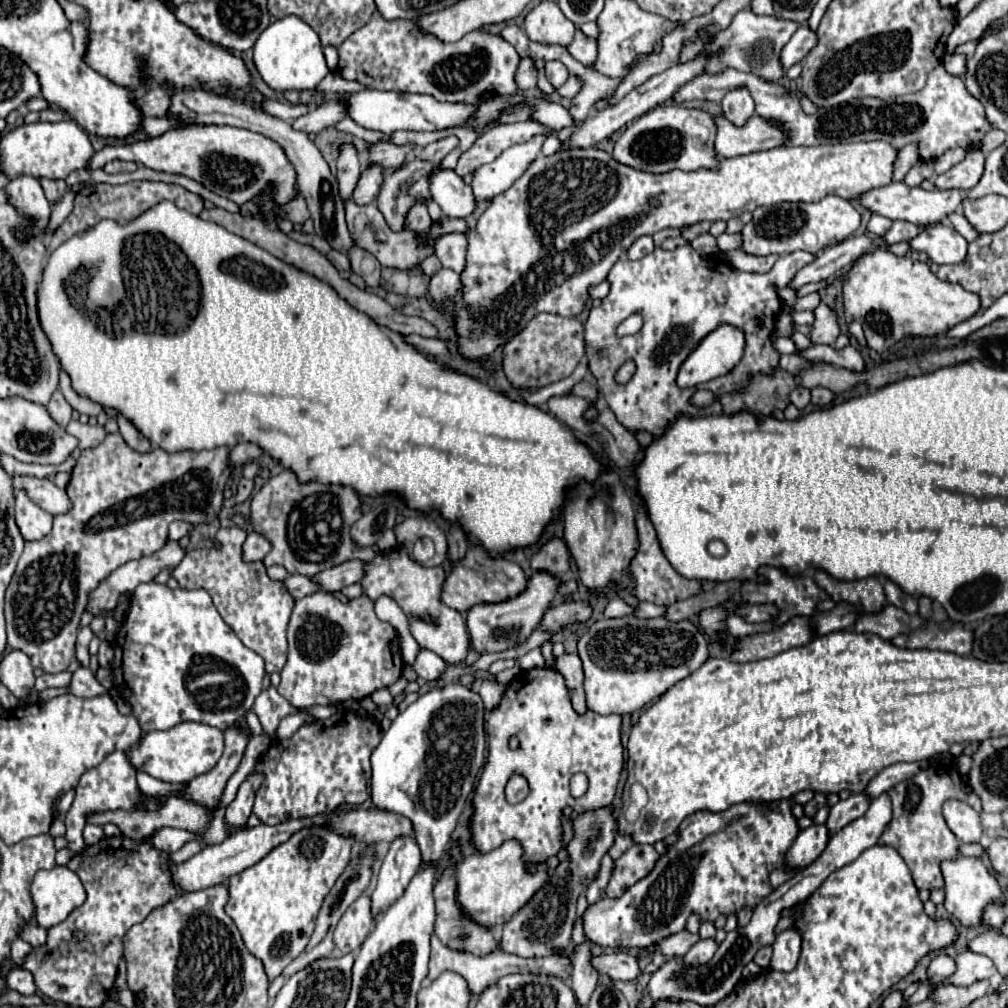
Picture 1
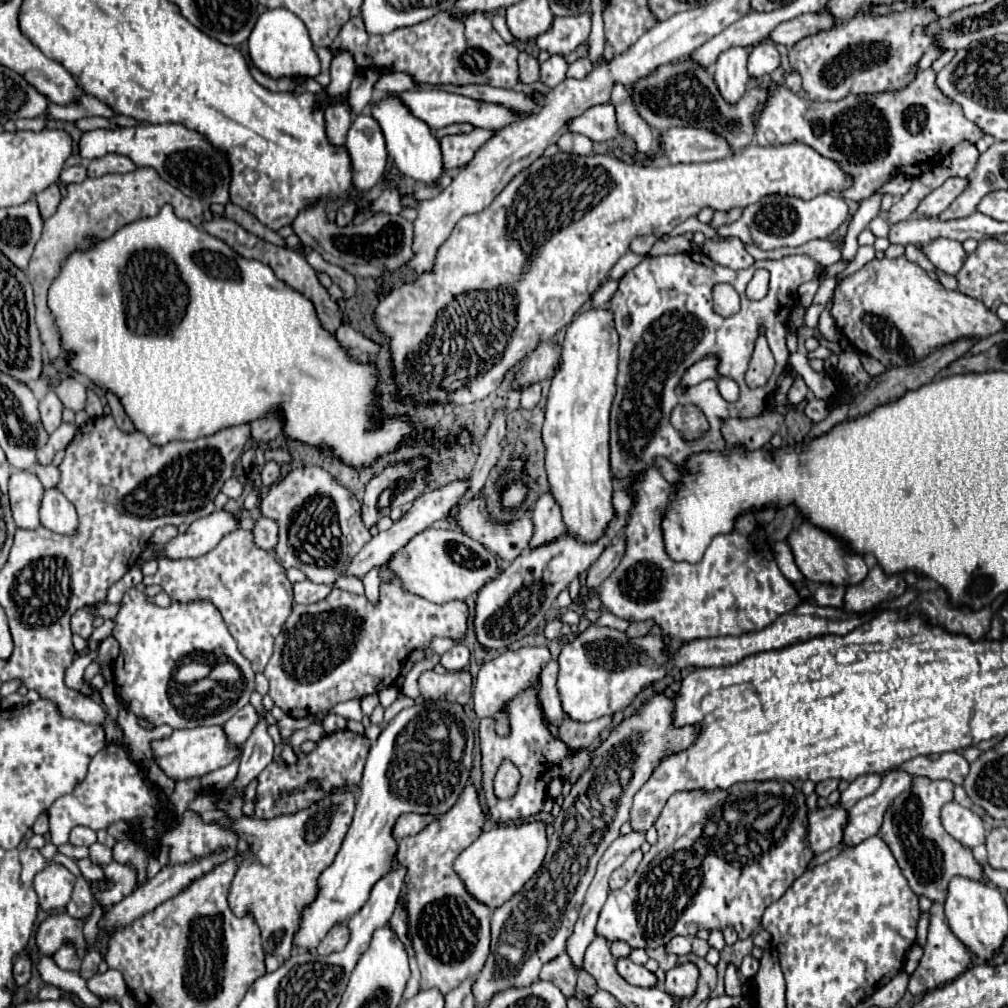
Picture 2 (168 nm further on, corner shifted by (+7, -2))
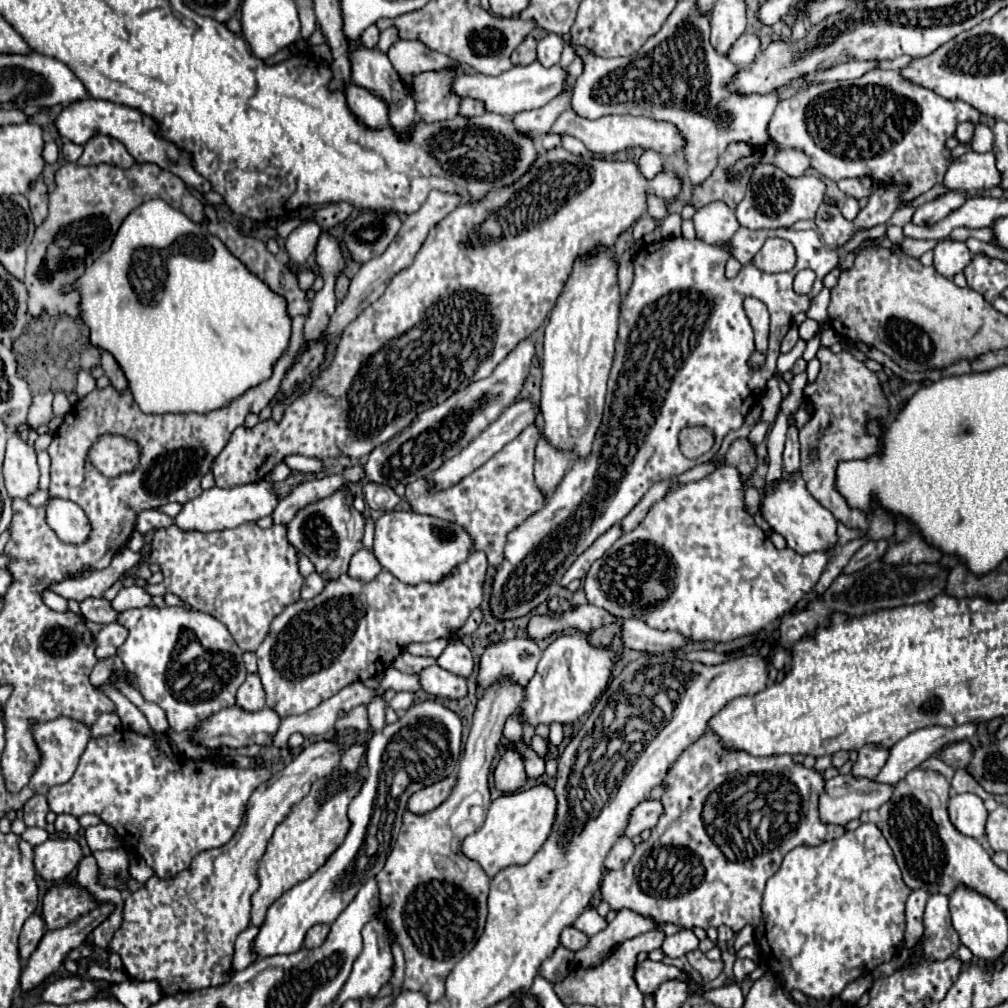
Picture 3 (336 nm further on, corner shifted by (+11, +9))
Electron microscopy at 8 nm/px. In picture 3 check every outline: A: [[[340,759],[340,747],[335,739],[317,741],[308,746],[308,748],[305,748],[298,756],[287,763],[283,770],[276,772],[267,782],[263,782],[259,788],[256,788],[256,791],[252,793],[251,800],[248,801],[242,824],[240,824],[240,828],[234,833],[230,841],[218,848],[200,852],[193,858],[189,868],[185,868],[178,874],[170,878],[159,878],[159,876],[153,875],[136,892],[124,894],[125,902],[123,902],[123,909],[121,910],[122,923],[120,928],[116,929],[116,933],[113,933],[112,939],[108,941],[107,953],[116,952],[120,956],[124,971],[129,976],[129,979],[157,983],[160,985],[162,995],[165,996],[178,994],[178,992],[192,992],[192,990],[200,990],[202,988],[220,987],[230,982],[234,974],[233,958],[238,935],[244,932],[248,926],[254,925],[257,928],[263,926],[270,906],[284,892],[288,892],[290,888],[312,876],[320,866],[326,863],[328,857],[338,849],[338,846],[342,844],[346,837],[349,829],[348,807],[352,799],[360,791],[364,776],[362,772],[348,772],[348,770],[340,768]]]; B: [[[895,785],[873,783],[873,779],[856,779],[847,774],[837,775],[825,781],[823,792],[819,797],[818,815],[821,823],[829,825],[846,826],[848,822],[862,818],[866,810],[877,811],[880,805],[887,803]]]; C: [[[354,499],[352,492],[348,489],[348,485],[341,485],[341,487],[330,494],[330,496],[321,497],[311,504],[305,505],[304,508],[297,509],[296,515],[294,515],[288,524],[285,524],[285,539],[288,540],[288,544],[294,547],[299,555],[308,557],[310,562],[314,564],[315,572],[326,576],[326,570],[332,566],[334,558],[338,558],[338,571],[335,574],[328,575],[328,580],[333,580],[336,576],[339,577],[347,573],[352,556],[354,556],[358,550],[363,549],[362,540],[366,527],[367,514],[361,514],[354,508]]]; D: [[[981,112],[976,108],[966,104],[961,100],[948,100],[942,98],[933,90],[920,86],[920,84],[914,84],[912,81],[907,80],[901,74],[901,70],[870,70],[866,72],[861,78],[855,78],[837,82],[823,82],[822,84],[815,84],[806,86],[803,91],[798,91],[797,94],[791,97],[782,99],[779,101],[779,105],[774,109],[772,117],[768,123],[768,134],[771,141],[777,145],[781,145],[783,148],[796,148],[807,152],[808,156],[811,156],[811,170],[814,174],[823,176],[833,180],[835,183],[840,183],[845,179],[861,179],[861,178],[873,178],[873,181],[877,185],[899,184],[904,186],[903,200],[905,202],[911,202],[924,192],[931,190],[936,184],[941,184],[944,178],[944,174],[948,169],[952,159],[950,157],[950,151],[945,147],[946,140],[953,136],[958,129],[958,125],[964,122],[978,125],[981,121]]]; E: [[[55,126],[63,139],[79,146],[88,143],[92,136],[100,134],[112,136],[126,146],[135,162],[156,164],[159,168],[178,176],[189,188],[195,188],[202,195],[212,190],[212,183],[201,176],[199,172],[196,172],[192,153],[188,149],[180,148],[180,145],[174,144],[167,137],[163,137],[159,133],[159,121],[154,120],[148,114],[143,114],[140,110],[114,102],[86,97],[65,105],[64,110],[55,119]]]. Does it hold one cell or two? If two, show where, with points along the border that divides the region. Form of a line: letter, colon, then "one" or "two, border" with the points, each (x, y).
A: two, border (338, 767), (317, 779), (275, 826), (257, 861), (258, 886), (250, 896), (251, 924)
B: one
C: one
D: one
E: one

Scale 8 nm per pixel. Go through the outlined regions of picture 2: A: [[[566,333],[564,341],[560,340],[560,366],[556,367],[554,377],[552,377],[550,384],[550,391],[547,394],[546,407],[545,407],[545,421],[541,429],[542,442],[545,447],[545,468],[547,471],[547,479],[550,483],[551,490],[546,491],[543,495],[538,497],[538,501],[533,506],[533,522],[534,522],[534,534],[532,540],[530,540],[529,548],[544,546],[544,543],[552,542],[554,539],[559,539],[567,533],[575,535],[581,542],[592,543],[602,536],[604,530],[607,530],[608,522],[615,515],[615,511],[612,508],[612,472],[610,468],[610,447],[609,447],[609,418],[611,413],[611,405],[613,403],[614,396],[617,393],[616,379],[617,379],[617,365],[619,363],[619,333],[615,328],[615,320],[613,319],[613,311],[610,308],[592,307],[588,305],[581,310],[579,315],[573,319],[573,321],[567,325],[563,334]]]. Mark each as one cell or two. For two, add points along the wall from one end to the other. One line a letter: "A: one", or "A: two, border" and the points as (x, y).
A: two, border (551, 490), (552, 496), (559, 504), (561, 518), (567, 532)

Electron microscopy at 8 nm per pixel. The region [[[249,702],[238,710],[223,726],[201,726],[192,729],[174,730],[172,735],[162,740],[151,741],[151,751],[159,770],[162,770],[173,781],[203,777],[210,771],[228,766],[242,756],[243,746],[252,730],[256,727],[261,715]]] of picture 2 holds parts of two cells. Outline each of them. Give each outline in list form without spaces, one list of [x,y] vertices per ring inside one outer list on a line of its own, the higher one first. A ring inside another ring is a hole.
[[[249,702],[248,705],[238,710],[233,717],[223,725],[224,732],[233,746],[244,746],[252,730],[256,727],[261,715]]]
[[[213,725],[174,730],[172,735],[165,739],[151,741],[151,751],[159,770],[176,782],[192,777],[201,778],[210,771],[228,766],[242,756],[243,748],[230,743],[223,726]]]

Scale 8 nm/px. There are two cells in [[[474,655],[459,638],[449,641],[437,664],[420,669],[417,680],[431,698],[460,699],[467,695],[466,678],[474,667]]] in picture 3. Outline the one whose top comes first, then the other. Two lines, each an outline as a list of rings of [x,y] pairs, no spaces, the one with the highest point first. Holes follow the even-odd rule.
[[[459,638],[450,640],[446,649],[441,652],[440,657],[437,659],[438,666],[464,678],[471,675],[474,661],[474,655],[470,648],[464,642],[461,642]]]
[[[434,664],[417,672],[422,692],[431,698],[460,699],[467,695],[466,678]]]

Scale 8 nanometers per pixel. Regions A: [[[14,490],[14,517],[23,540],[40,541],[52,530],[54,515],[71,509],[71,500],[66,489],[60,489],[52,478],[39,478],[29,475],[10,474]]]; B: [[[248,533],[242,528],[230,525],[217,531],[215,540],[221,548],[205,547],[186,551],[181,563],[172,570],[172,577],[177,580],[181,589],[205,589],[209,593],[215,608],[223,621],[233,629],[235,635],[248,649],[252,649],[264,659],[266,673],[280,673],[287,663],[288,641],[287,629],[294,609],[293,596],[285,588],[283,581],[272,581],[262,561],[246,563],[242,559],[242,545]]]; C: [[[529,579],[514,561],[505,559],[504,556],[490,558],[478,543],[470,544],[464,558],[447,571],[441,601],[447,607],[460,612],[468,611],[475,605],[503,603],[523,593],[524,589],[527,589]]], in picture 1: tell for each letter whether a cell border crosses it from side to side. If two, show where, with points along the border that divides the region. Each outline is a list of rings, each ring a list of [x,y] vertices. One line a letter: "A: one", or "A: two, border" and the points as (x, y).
A: two, border (14, 490), (21, 489), (53, 516)
B: one
C: one

